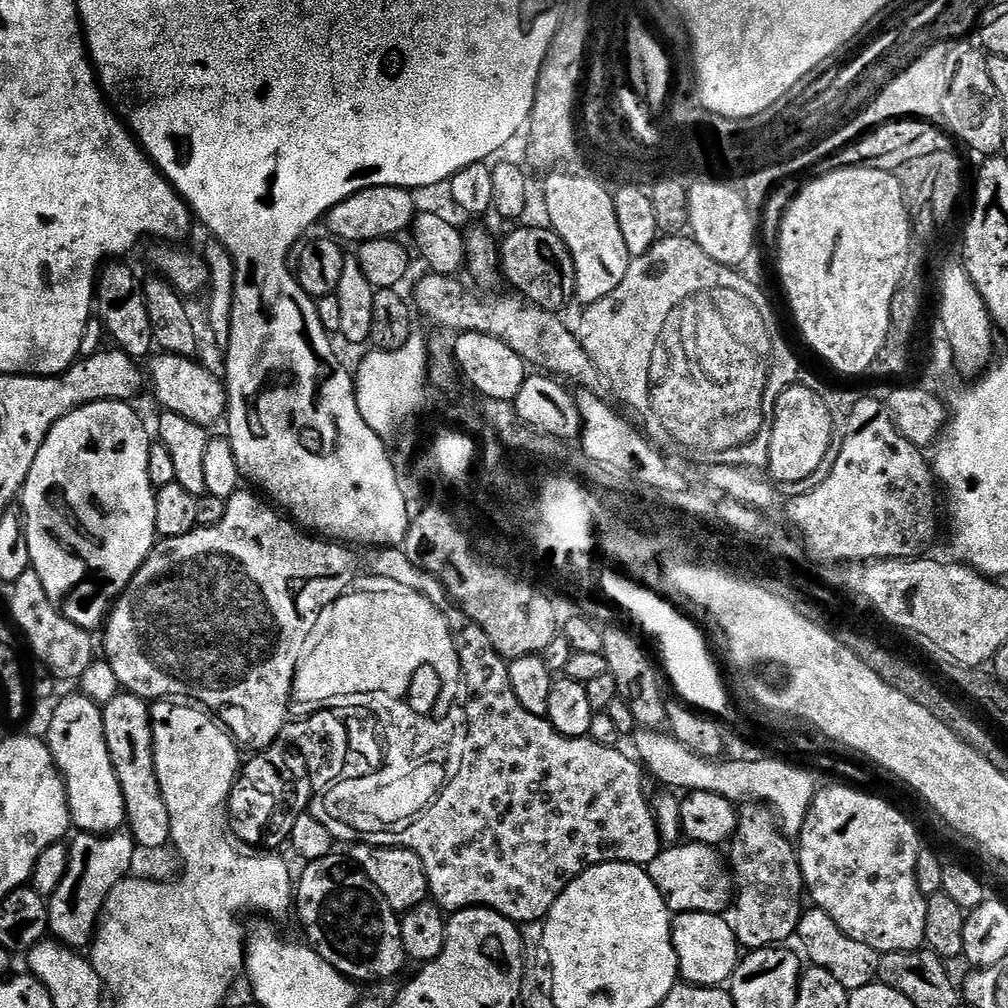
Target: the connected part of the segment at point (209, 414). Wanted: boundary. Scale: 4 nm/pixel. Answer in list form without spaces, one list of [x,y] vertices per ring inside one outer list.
[[[160,354],[152,364],[150,372],[150,392],[156,395],[161,409],[182,414],[182,418],[190,418],[190,422],[201,424],[203,428],[211,429],[225,419],[228,410],[228,390],[219,375],[207,372],[195,359],[182,356]]]

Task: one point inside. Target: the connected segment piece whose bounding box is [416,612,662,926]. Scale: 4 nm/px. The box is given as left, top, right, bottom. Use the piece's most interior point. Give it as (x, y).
(529, 810)

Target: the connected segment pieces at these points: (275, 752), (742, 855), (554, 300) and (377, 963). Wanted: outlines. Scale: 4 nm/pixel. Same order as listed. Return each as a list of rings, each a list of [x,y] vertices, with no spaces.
[[[277,742],[270,748],[265,748],[252,761],[245,763],[236,777],[236,785],[228,799],[228,814],[230,817],[230,828],[235,839],[241,845],[265,844],[265,849],[280,850],[280,847],[289,843],[294,822],[298,822],[300,816],[309,811],[314,795],[311,780],[307,774],[307,766],[300,753],[283,743]]]
[[[759,802],[745,803],[739,809],[728,850],[726,856],[735,881],[736,910],[736,917],[731,917],[730,923],[736,932],[737,944],[741,949],[755,950],[780,946],[788,942],[784,940],[793,939],[802,911],[800,896],[802,900],[806,889],[797,849],[781,832],[772,809]]]
[[[551,227],[516,228],[498,244],[498,268],[515,291],[530,304],[559,313],[568,303],[573,303],[576,294],[576,271],[574,258]]]
[[[333,854],[321,860],[310,860],[298,872],[294,884],[294,912],[300,915],[300,924],[304,927],[303,939],[322,957],[334,970],[347,976],[353,982],[360,980],[392,980],[406,965],[404,947],[400,937],[400,916],[382,898],[378,886],[370,882],[364,873],[357,870],[351,863],[342,861],[339,855]]]

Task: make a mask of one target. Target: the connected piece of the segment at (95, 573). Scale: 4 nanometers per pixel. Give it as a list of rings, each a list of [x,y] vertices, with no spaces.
[[[99,400],[93,404],[76,408],[70,414],[62,417],[50,430],[50,434],[46,434],[46,438],[38,450],[38,458],[34,458],[34,466],[30,466],[30,474],[18,497],[19,507],[24,514],[24,529],[32,559],[31,571],[36,572],[38,578],[42,578],[42,586],[46,586],[46,594],[50,594],[50,598],[60,609],[60,613],[66,618],[70,618],[70,622],[74,622],[79,628],[85,628],[90,633],[103,629],[108,619],[108,613],[112,611],[112,605],[128,589],[128,584],[138,574],[138,570],[144,565],[148,555],[158,543],[156,489],[150,482],[150,450],[153,441],[148,440],[148,432],[144,429],[139,414],[132,407],[131,403],[122,400]]]

